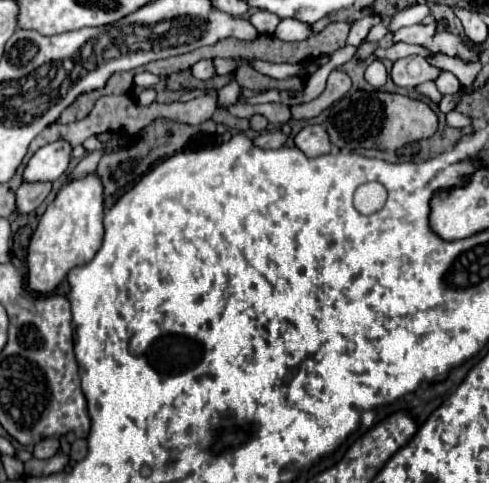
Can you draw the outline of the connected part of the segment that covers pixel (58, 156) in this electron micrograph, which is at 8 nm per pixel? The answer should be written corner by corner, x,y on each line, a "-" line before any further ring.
57,140
57,142
43,146
29,160
29,164
23,172
23,180
25,182
37,182
37,180
53,182
53,180
57,180
69,168
71,150
73,148
65,140

